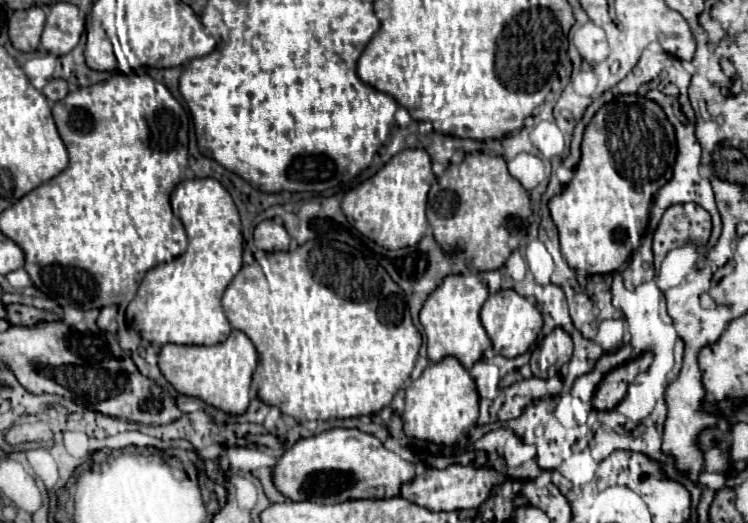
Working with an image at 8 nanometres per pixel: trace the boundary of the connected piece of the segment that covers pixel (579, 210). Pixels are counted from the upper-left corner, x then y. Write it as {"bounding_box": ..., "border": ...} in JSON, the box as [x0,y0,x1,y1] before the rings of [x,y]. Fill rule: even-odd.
{"bounding_box":[548,96,674,276],"border":[[[620,96],[596,112],[584,132],[582,160],[574,170],[574,180],[548,204],[570,268],[604,276],[628,262],[646,230],[654,192],[670,180],[674,160],[674,128],[654,102]]]}

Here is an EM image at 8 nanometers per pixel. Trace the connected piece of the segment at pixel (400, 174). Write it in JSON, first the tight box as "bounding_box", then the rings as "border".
{"bounding_box":[342,148,434,250],"border":[[[416,148],[416,150],[402,150],[400,154],[396,154],[388,164],[384,164],[372,178],[368,178],[366,182],[362,182],[360,186],[356,186],[354,190],[350,190],[344,200],[342,200],[342,212],[346,214],[348,222],[366,238],[370,238],[372,242],[376,242],[382,248],[388,250],[398,250],[398,248],[406,248],[406,246],[414,246],[420,242],[420,238],[424,236],[424,232],[428,230],[428,220],[426,220],[426,196],[428,190],[434,182],[434,172],[432,172],[432,163],[430,156],[426,150]]]}

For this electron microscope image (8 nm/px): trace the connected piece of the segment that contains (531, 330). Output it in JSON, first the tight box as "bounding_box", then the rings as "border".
{"bounding_box":[482,290,542,358],"border":[[[500,290],[484,302],[482,308],[482,324],[492,340],[494,352],[504,358],[516,358],[530,350],[530,346],[538,340],[538,334],[542,330],[542,314],[534,304],[530,304],[524,296],[516,294],[514,290]]]}

